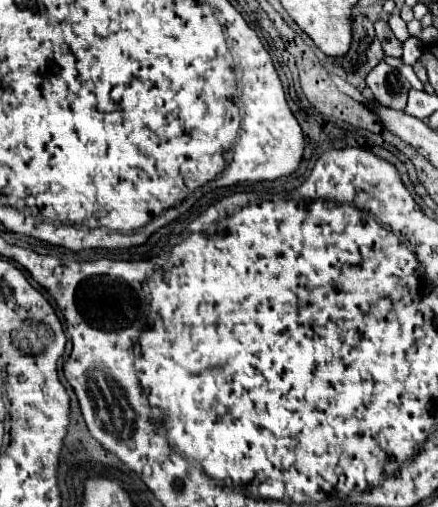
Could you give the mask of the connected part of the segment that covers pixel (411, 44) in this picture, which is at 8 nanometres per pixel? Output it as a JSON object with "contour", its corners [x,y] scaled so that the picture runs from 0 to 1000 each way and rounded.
{"contour":[[[934,73],[920,85],[918,116],[925,126],[943,130],[963,108],[963,83],[950,73]]]}

